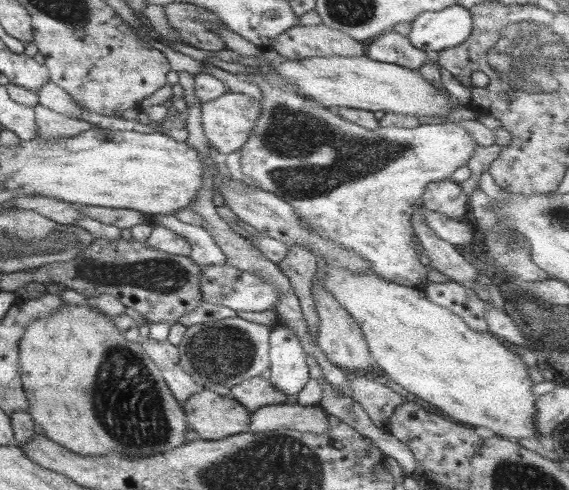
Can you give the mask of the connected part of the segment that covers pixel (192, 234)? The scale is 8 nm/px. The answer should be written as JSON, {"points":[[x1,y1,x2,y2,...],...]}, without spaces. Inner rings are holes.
{"points":[[151,213,148,215,148,219,153,226,165,226,172,229,176,234,183,236,192,247,191,254,188,257,198,266,227,264,225,255,221,253,218,245,205,228,183,223,173,214]]}

